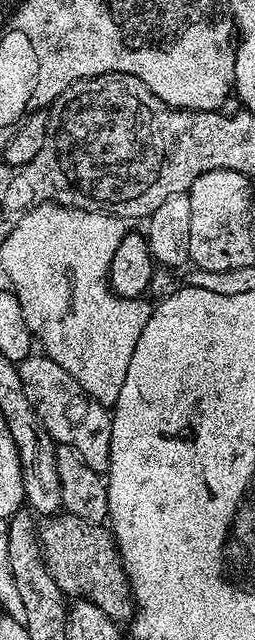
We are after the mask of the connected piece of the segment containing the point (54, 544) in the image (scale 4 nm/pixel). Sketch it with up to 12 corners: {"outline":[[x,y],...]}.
{"outline":[[56,513],[38,524],[64,596],[130,620],[131,583],[103,523]]}

